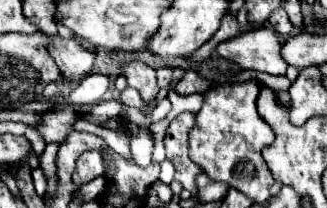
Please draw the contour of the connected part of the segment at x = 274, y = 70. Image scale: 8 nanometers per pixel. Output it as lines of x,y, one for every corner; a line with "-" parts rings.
256,28
244,34
238,34
216,46
216,54
236,62
244,70
260,70
274,76
286,74
288,64
280,56
278,34
270,28

